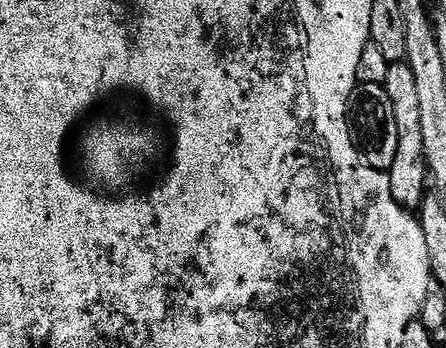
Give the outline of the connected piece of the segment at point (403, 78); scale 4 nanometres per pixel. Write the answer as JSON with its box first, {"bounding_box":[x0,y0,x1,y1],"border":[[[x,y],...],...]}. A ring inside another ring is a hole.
{"bounding_box":[382,61,429,211],"border":[[[397,61],[389,67],[389,75],[385,75],[382,87],[389,95],[389,103],[393,103],[393,115],[397,115],[399,136],[397,159],[393,159],[393,167],[389,170],[391,190],[399,205],[415,211],[422,206],[423,199],[429,192],[425,139],[421,139],[421,106],[417,96],[417,78],[406,61]]]}

